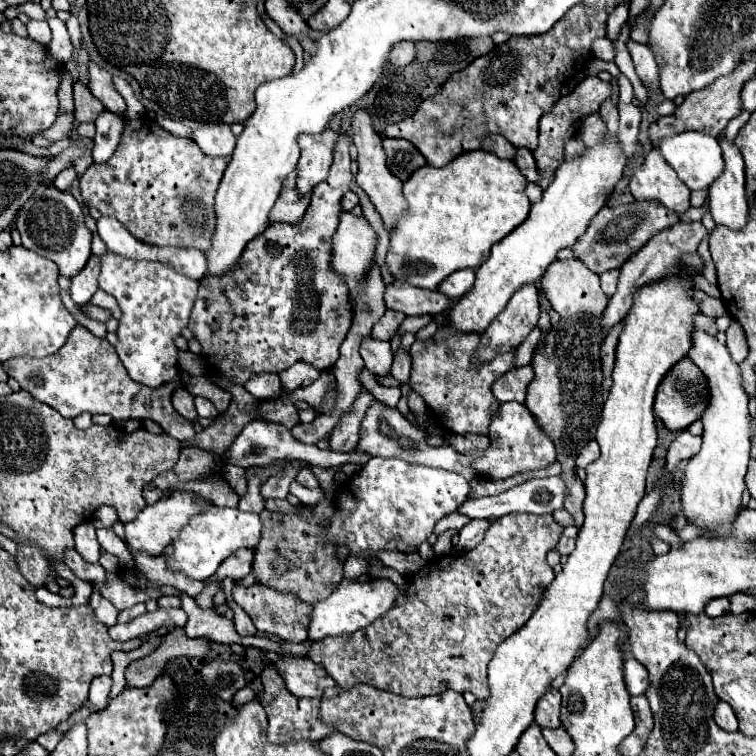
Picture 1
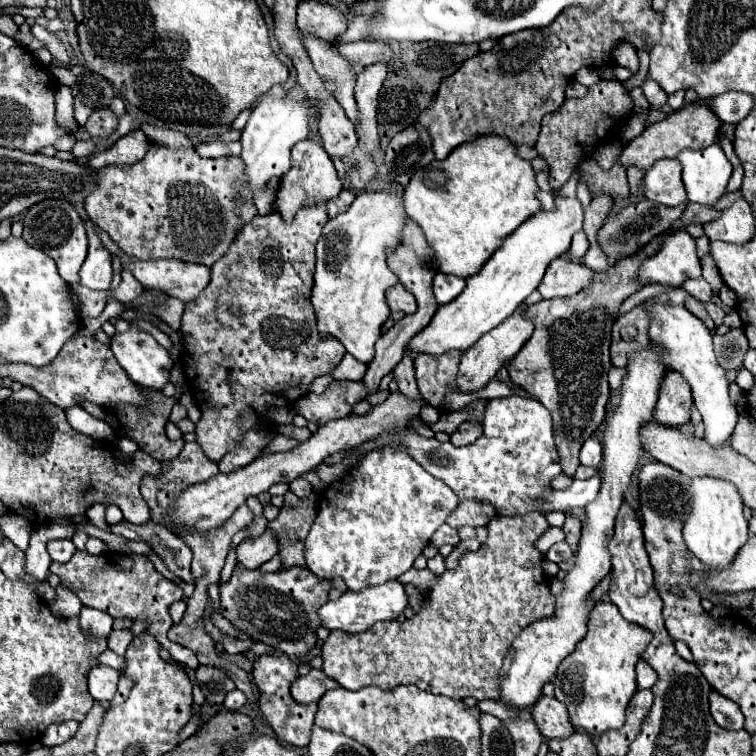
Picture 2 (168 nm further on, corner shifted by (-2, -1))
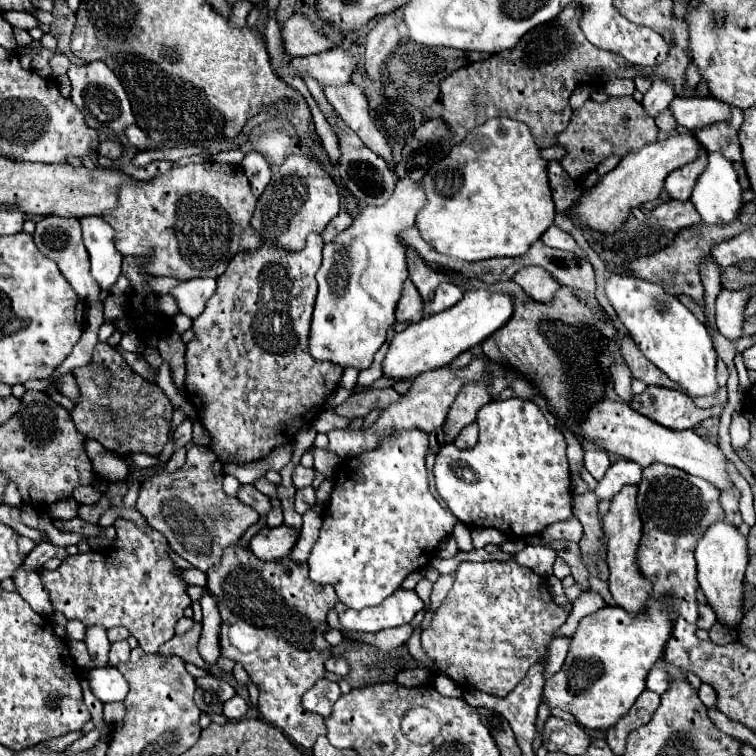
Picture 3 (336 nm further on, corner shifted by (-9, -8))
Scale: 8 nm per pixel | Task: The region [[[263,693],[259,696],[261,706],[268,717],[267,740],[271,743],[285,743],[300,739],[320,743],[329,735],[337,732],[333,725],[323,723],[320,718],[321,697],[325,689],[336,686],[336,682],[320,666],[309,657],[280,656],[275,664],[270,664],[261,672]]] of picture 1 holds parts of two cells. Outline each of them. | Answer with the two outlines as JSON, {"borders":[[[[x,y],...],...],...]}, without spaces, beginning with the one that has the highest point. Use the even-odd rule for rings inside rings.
{"borders":[[[[280,656],[274,666],[284,679],[287,690],[297,697],[321,698],[325,689],[336,686],[325,668],[306,656]]],[[[273,664],[267,665],[261,672],[263,693],[259,696],[261,706],[264,707],[268,717],[267,740],[271,743],[285,743],[287,741],[299,741],[300,739],[320,743],[329,735],[337,732],[333,725],[323,723],[320,718],[321,698],[297,697],[287,690],[284,679],[277,672]]]]}

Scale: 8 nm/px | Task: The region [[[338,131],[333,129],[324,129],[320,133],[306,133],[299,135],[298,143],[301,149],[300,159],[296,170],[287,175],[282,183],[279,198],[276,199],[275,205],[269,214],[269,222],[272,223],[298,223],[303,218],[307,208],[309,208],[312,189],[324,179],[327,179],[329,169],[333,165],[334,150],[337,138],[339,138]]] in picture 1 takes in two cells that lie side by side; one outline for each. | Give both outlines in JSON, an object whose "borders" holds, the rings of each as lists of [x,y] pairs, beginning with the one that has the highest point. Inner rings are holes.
{"borders":[[[[328,128],[320,133],[299,135],[301,154],[296,171],[300,195],[312,192],[314,187],[327,179],[329,169],[333,165],[335,144],[339,134],[341,133]]],[[[297,171],[287,175],[282,183],[279,198],[269,214],[272,223],[298,223],[309,208],[312,192],[300,195],[297,189]]]]}

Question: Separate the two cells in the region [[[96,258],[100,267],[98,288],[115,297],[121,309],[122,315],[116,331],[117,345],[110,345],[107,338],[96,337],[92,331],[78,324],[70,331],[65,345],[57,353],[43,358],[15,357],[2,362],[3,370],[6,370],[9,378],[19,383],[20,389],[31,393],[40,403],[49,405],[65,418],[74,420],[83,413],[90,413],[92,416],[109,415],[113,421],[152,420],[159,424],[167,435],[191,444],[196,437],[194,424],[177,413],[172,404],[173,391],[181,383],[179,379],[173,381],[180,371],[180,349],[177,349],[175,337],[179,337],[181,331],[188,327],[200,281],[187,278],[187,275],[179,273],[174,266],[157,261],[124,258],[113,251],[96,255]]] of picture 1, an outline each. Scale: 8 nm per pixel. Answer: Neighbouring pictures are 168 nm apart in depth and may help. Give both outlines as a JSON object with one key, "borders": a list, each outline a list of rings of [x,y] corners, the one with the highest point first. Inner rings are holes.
{"borders":[[[[113,251],[96,255],[100,274],[98,288],[115,297],[120,309],[118,342],[114,345],[121,363],[133,381],[150,389],[164,387],[179,375],[175,337],[188,327],[200,281],[187,278],[174,266],[157,261],[124,258]]],[[[76,325],[70,331],[69,338],[61,350],[57,353],[43,357],[31,358],[28,356],[15,357],[6,362],[2,362],[3,370],[6,370],[9,378],[15,379],[19,383],[20,389],[31,393],[31,396],[40,403],[49,405],[60,413],[65,418],[72,420],[83,413],[90,413],[93,415],[109,415],[113,421],[137,419],[139,421],[152,420],[161,426],[162,431],[171,435],[180,442],[188,442],[191,444],[196,437],[195,429],[193,429],[193,422],[184,419],[183,416],[175,411],[172,404],[172,394],[181,383],[171,381],[164,387],[157,389],[150,389],[147,386],[136,383],[129,377],[127,370],[118,357],[117,350],[114,346],[109,344],[107,338],[99,338],[93,335],[92,331],[83,327],[83,325]]]]}

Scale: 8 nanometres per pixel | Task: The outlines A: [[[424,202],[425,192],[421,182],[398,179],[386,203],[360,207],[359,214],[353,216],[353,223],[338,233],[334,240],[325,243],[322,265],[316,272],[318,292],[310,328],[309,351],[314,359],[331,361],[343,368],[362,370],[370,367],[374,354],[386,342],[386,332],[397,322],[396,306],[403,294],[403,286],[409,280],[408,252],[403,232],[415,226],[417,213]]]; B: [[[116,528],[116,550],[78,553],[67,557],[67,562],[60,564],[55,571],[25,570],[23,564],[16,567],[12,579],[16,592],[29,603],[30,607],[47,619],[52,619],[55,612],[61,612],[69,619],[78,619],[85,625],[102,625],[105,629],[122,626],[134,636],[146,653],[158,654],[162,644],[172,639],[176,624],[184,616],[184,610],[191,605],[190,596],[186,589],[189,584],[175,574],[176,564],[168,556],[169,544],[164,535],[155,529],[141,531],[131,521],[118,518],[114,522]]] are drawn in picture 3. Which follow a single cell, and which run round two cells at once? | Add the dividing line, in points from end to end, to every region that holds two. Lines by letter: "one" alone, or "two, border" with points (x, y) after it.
A: one
B: two, border (39, 570), (41, 582), (49, 592), (49, 600), (55, 611)

